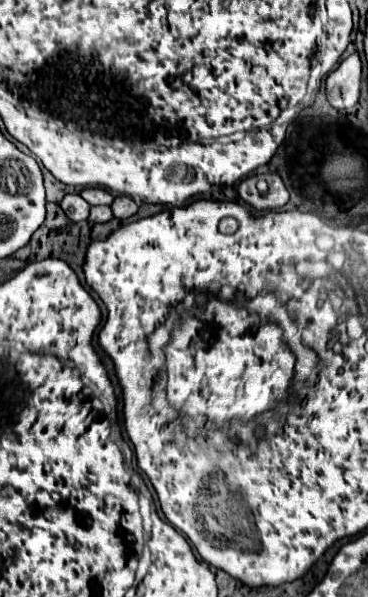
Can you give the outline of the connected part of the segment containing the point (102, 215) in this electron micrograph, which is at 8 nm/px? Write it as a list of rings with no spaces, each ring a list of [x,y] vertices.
[[[94,206],[90,210],[90,216],[88,216],[90,222],[108,222],[112,220],[112,210],[106,208],[106,206]]]

